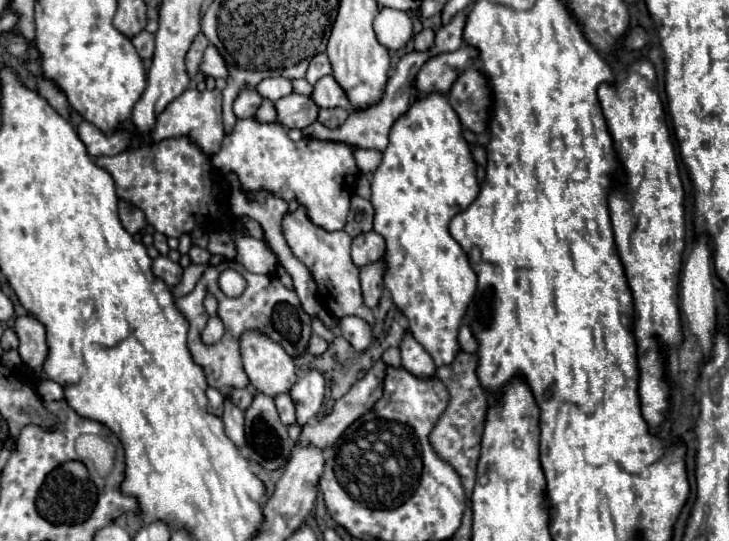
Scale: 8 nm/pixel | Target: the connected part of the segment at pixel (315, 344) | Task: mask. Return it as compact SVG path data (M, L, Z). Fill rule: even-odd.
M311 335L309 345L307 345L307 353L311 353L311 355L323 355L325 351L327 351L327 343L321 337Z

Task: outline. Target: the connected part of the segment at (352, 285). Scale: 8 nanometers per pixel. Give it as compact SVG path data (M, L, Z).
M297 207L297 211L289 213L283 219L283 233L287 237L287 243L291 245L291 251L299 261L305 263L305 267L311 271L315 283L317 283L317 301L331 311L337 319L347 315L357 315L365 319L371 327L375 325L373 311L363 305L361 297L361 285L359 285L359 269L355 269L355 263L351 261L351 237L345 231L325 231L315 227L305 209Z

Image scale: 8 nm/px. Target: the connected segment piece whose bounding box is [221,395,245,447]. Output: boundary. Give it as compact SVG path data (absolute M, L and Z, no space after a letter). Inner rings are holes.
M225 395L225 411L223 411L223 423L225 423L225 433L227 437L239 447L245 443L243 435L243 411L231 401L229 395Z

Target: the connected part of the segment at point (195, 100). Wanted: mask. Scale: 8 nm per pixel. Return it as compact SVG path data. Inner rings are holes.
M187 89L181 97L177 97L159 117L157 117L157 125L153 131L153 139L177 139L177 137L187 137L191 139L193 145L197 145L207 157L213 157L223 143L223 123L221 123L221 91L219 89L205 89L205 91L197 91L197 89Z

